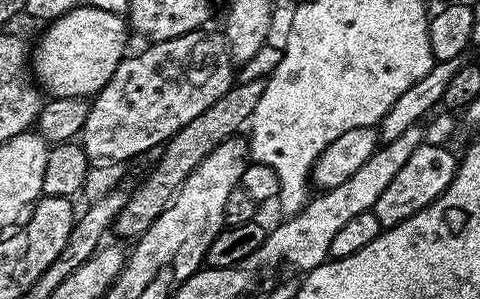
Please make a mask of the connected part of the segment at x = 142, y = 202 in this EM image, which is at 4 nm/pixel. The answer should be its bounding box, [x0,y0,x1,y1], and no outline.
[111,78,264,238]

